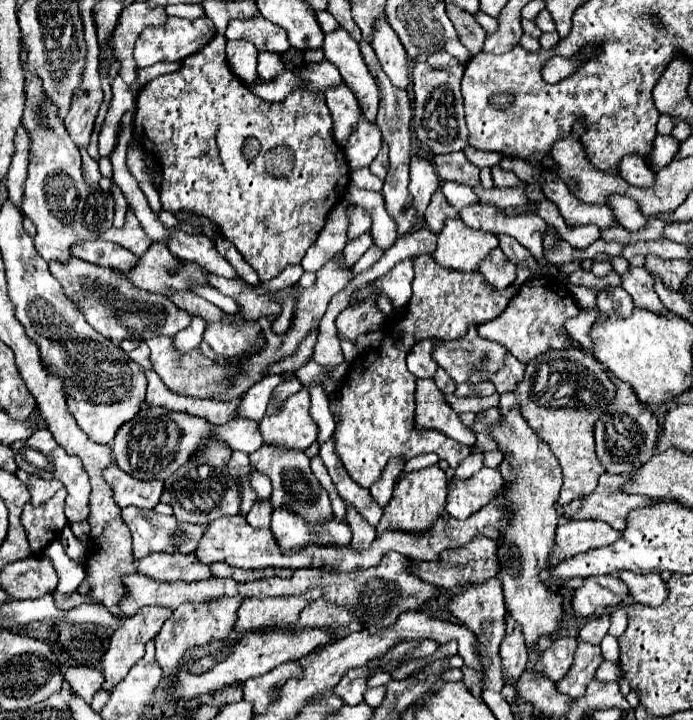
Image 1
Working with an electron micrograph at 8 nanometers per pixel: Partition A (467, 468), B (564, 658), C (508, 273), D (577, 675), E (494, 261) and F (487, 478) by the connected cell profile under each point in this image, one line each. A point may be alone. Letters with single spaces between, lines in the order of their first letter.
A
B
C E
D
F

